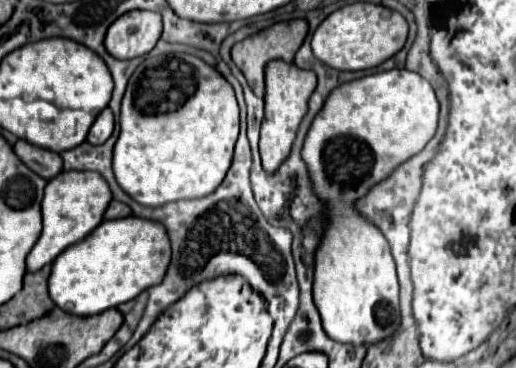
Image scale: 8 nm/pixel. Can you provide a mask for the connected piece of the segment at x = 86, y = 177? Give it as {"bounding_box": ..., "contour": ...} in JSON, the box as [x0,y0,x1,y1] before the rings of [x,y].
{"bounding_box":[26,170,112,272],"contour":[[[76,170],[60,172],[56,178],[48,180],[44,200],[42,200],[44,228],[38,242],[34,244],[34,248],[26,258],[28,272],[38,272],[42,266],[52,264],[62,250],[84,240],[102,222],[104,210],[108,208],[110,200],[112,194],[110,188],[106,186],[106,180],[94,172],[76,172]]]}

